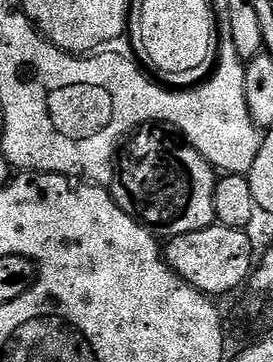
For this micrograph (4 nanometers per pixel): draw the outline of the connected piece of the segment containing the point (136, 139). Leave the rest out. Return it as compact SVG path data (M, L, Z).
M157 122L141 124L123 141L118 152L118 159L112 169L110 191L114 202L118 202L118 206L122 206L126 214L133 216L139 224L143 224L153 233L164 238L171 238L197 232L203 228L211 228L216 224L214 190L217 179L217 173L212 165L206 158L202 158L198 149L187 143L175 128Z

